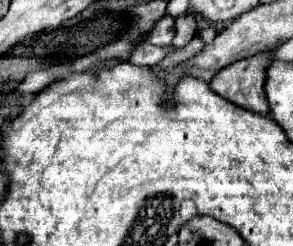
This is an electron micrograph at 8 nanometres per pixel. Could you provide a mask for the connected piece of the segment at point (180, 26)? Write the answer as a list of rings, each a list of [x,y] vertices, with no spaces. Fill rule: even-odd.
[[[178,16],[176,18],[176,34],[172,46],[182,48],[196,36],[196,16]]]

